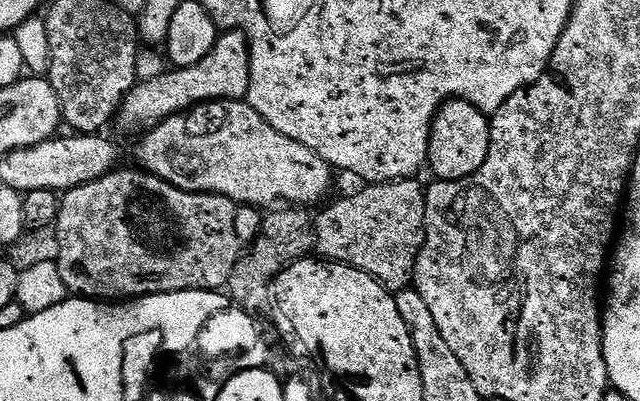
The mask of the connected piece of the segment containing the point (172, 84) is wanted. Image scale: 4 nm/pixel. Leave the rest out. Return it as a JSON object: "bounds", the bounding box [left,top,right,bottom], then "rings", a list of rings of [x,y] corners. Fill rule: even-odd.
{"bounds":[119,30,251,133],"rings":[[[225,30],[218,35],[215,46],[203,62],[186,68],[173,68],[163,78],[151,78],[151,82],[139,82],[127,94],[121,104],[119,124],[129,132],[144,133],[167,118],[188,112],[195,104],[207,104],[210,100],[239,100],[248,97],[251,74],[251,50],[244,32]]]}

